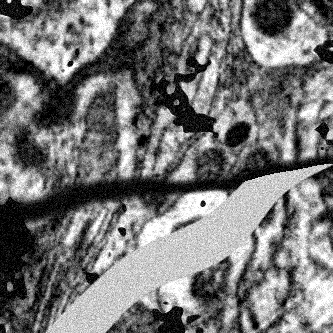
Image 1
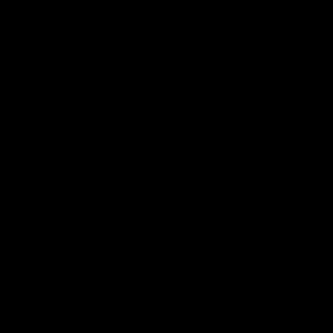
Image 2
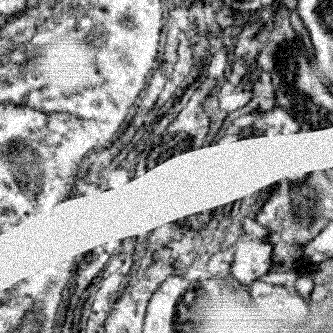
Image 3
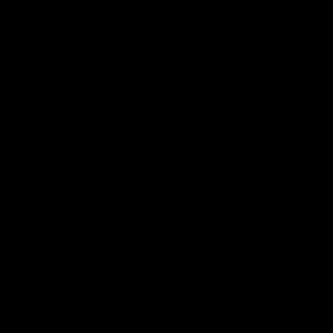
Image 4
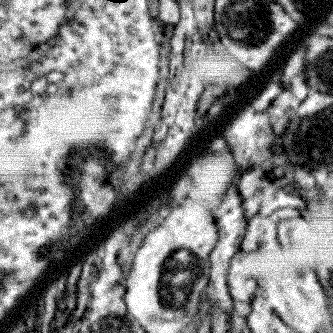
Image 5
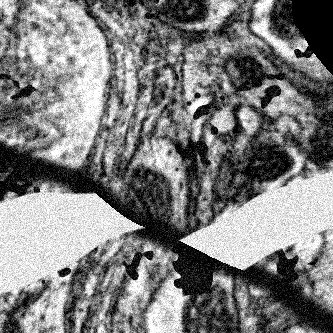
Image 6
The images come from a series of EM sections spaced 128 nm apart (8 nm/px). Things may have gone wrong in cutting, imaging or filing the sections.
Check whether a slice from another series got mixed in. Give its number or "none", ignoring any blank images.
none

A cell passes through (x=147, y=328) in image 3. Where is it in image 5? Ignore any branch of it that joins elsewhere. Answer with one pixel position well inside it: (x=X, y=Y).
(x=170, y=279)

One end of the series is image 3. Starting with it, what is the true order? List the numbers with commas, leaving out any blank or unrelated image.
3, 6, 5, 1

